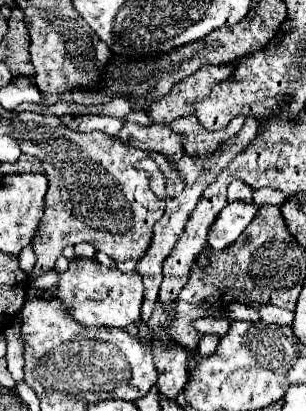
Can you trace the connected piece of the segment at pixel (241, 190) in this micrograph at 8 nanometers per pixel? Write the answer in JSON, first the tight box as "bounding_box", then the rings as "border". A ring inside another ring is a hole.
{"bounding_box":[227,182,253,204],"border":[[[231,182],[229,190],[227,190],[227,198],[229,198],[229,202],[239,200],[239,202],[251,204],[251,200],[253,200],[251,196],[253,196],[253,190],[251,190],[247,184],[243,184],[243,182]]]}

